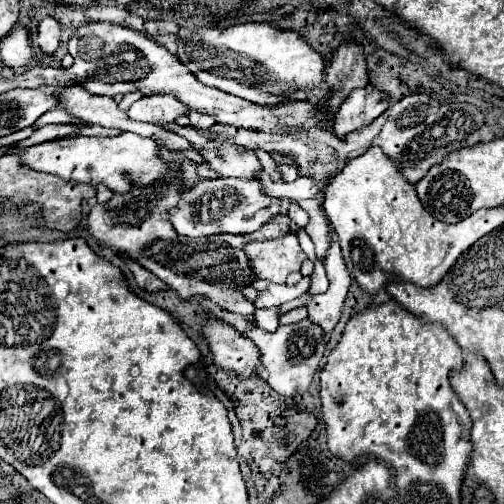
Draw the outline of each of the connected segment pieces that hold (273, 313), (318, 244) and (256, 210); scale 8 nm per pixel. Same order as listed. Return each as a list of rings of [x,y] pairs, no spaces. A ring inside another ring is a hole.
[[[279,307],[268,309],[256,308],[254,315],[257,327],[271,333],[277,330],[279,326]]]
[[[313,198],[313,200],[297,200],[297,204],[299,204],[303,210],[307,210],[307,214],[309,214],[309,224],[307,224],[305,232],[311,236],[316,256],[323,262],[331,240],[331,238],[329,238],[329,230],[331,230],[329,220],[327,220],[327,216],[323,214],[321,204],[319,204],[315,198]]]
[[[245,178],[199,180],[189,192],[181,194],[179,204],[171,210],[171,224],[177,234],[201,238],[213,234],[245,234],[255,232],[279,214],[279,200],[265,198],[257,182]]]

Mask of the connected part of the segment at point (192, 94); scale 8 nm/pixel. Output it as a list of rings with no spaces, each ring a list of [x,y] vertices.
[[[89,22],[71,32],[69,52],[75,58],[71,68],[43,68],[33,66],[23,70],[21,74],[13,74],[5,78],[9,88],[41,88],[41,86],[85,86],[91,94],[99,96],[117,96],[141,90],[143,94],[171,94],[191,110],[211,114],[221,124],[231,124],[235,128],[253,128],[261,132],[277,132],[289,134],[295,128],[307,130],[315,124],[319,108],[311,102],[287,102],[277,108],[259,106],[237,98],[219,88],[211,88],[201,84],[189,70],[179,62],[175,54],[171,54],[165,46],[147,38],[143,32],[131,30],[121,24],[111,22]]]

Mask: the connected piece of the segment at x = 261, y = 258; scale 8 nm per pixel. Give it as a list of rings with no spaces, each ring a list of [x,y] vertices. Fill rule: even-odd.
[[[285,234],[277,240],[255,240],[243,246],[249,258],[251,272],[257,278],[283,284],[291,272],[299,272],[305,252],[299,246],[297,234]]]

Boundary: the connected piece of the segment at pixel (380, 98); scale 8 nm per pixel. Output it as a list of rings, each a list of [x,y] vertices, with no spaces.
[[[373,84],[357,88],[347,96],[347,100],[337,110],[333,118],[333,132],[337,132],[339,138],[345,138],[345,134],[371,124],[389,106],[391,106],[389,94],[377,90]]]

